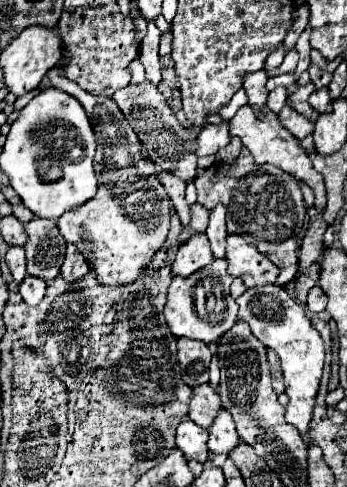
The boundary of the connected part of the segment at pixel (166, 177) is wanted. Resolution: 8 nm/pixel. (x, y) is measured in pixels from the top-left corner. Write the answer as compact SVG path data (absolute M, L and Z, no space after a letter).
M154 164L154 168L156 168L156 178L158 178L158 180L162 182L162 186L166 188L166 194L170 196L174 210L178 210L180 220L182 220L182 224L186 226L186 224L190 222L190 206L188 206L188 202L186 202L186 198L184 198L186 182L180 180L178 176L174 176L172 172L162 170L158 164Z

